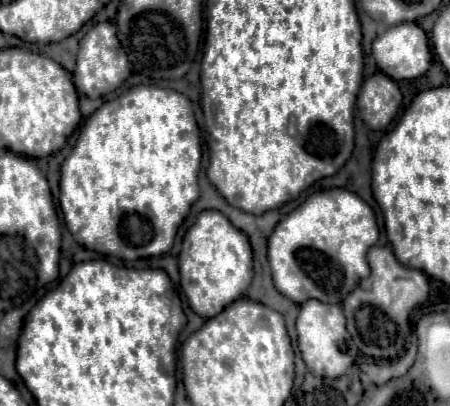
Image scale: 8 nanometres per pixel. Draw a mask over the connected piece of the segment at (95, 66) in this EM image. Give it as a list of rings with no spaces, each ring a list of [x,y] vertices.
[[[100,22],[96,24],[80,42],[76,70],[74,70],[74,86],[80,94],[88,98],[100,98],[108,92],[114,92],[126,78],[130,76],[130,64],[120,40],[116,36],[116,24]]]

